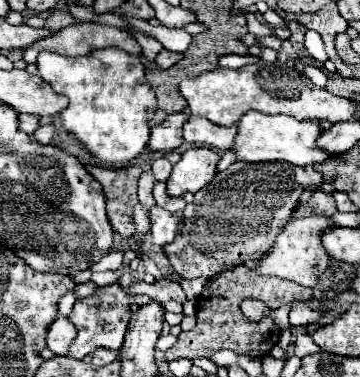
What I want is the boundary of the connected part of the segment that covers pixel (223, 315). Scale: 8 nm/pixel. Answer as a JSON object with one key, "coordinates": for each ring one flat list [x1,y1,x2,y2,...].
{"coordinates":[[250,261,206,281,204,291,200,293,200,297,196,301,198,323,192,331,178,335,178,343,166,351,166,361,178,358,212,357,212,353,220,351,220,349,230,349,236,355,248,355,252,359,262,359,268,355,268,351,278,343,280,327,270,317,262,319,260,323,248,321,238,307,240,301,246,297,252,297,252,299,264,301,270,309,278,309,282,305,292,303,294,299,312,299,314,291,308,287,302,287,298,283,278,279,278,277,258,275,256,271,250,273,248,269,250,269]]}

